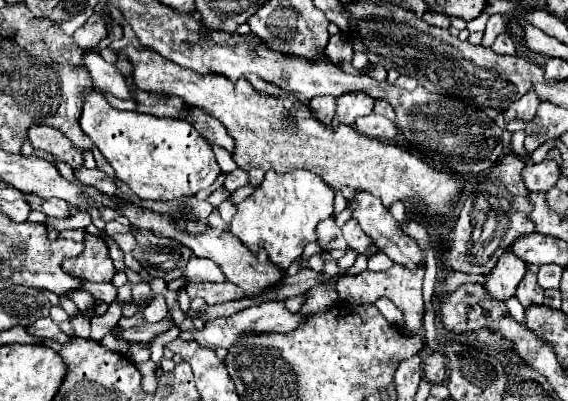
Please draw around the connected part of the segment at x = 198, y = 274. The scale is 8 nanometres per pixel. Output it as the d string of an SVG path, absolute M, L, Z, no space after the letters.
M191 256L183 274L193 283L222 283L226 281L223 272L219 272L219 266L213 260L199 258L199 256Z

